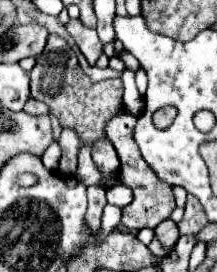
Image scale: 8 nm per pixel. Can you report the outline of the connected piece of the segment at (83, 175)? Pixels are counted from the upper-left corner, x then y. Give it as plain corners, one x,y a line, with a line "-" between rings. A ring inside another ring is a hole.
55,34
49,36
45,50
37,56
37,64
31,70
31,96
35,100
45,102
49,106
51,114
55,114
59,118
61,126
75,130
77,136
81,138
81,142
85,144
79,150
79,168
77,168
77,174
75,174
75,178
79,178
85,186
91,186
91,184
97,184
97,186
121,184
119,175
118,181
116,178
115,180
101,178
101,174
93,166
91,157
93,142
101,140
105,136
107,120
111,120
111,116
117,116
123,110
123,98
121,98
121,94
123,94
121,78
103,80
103,82
93,84
85,76
85,72
81,70
81,66
77,62
77,56
69,48
69,44
63,38
55,36

